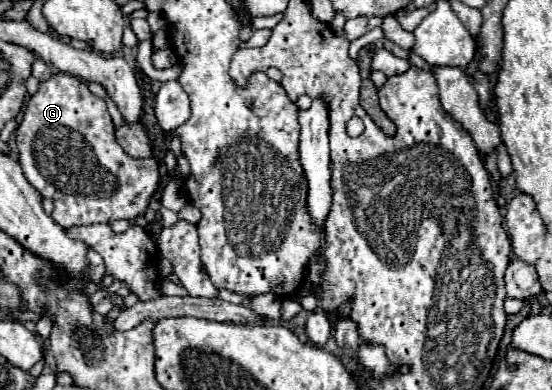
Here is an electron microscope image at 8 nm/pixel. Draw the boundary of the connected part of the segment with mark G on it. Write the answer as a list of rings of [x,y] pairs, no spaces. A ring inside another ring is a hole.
[[[58,72],[54,74],[52,78],[40,82],[40,88],[38,92],[28,100],[26,104],[26,112],[24,112],[24,118],[16,130],[16,144],[18,144],[18,152],[20,152],[20,166],[24,170],[24,176],[26,180],[36,188],[36,192],[44,198],[50,198],[54,202],[54,210],[52,210],[52,218],[62,226],[62,228],[72,228],[72,226],[78,226],[78,224],[94,224],[94,222],[106,222],[106,224],[112,224],[114,220],[120,220],[120,218],[126,218],[126,220],[134,220],[138,214],[144,214],[144,210],[148,208],[148,202],[150,198],[154,196],[156,188],[158,188],[158,180],[160,180],[160,172],[158,172],[158,162],[154,158],[130,158],[114,140],[114,126],[112,126],[112,120],[110,120],[110,114],[106,110],[106,104],[104,100],[96,98],[88,86],[72,76],[72,74],[64,74],[64,72]]]

